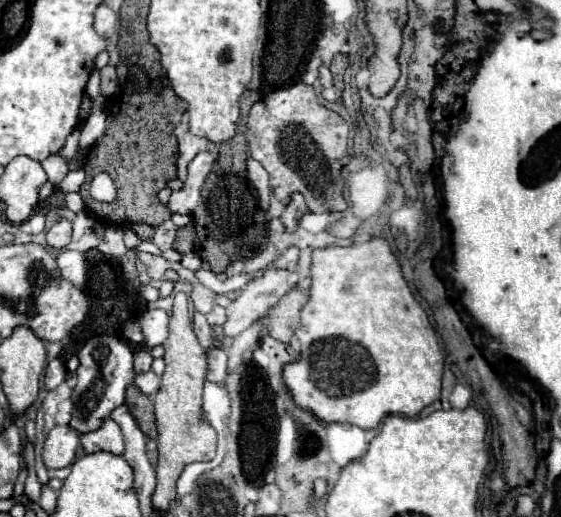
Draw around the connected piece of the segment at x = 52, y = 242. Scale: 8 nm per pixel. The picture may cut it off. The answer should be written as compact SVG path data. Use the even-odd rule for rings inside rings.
M59 219L49 231L47 231L47 245L51 249L65 249L71 241L71 223L67 219Z

